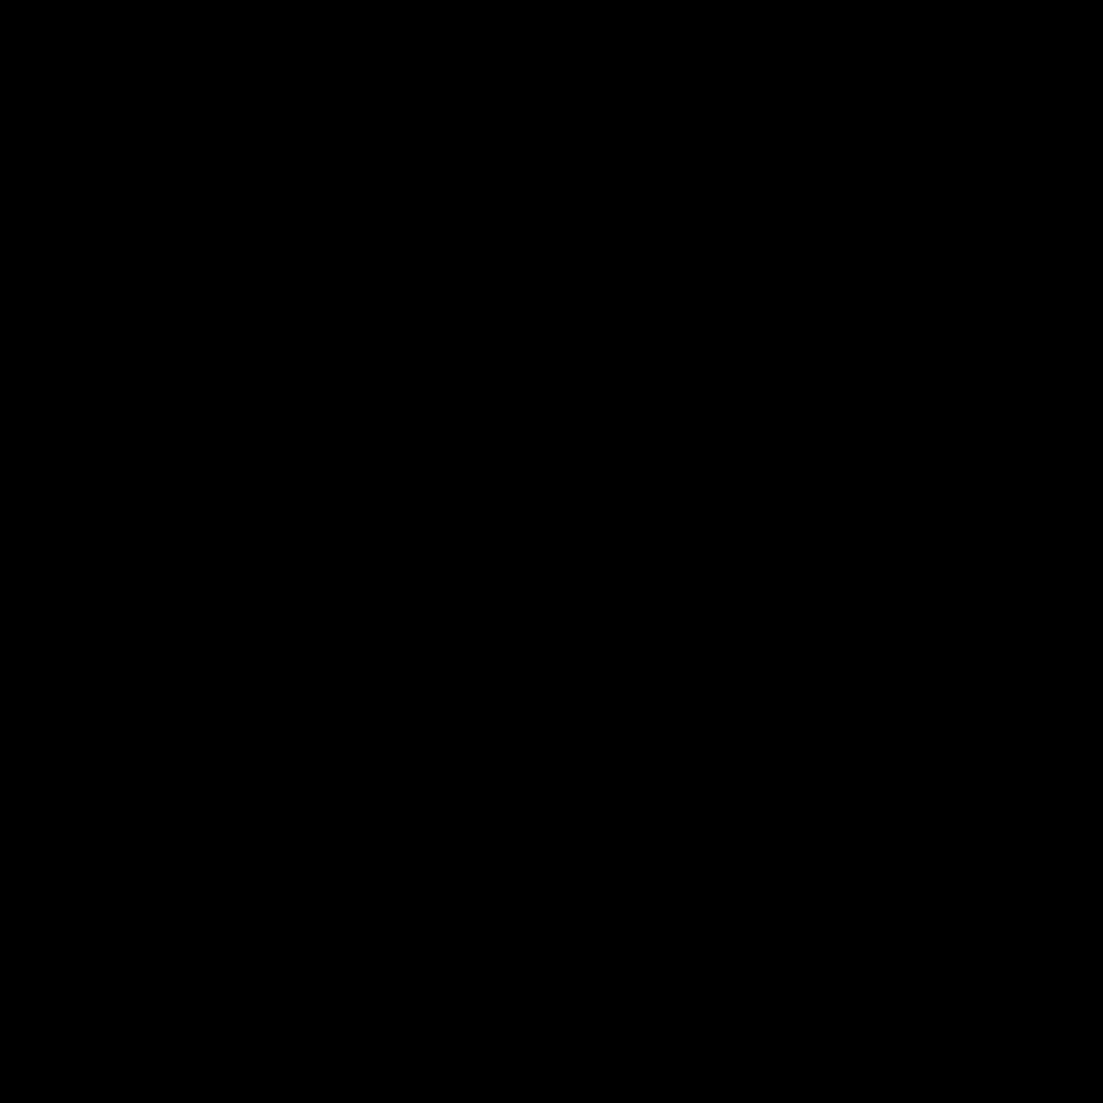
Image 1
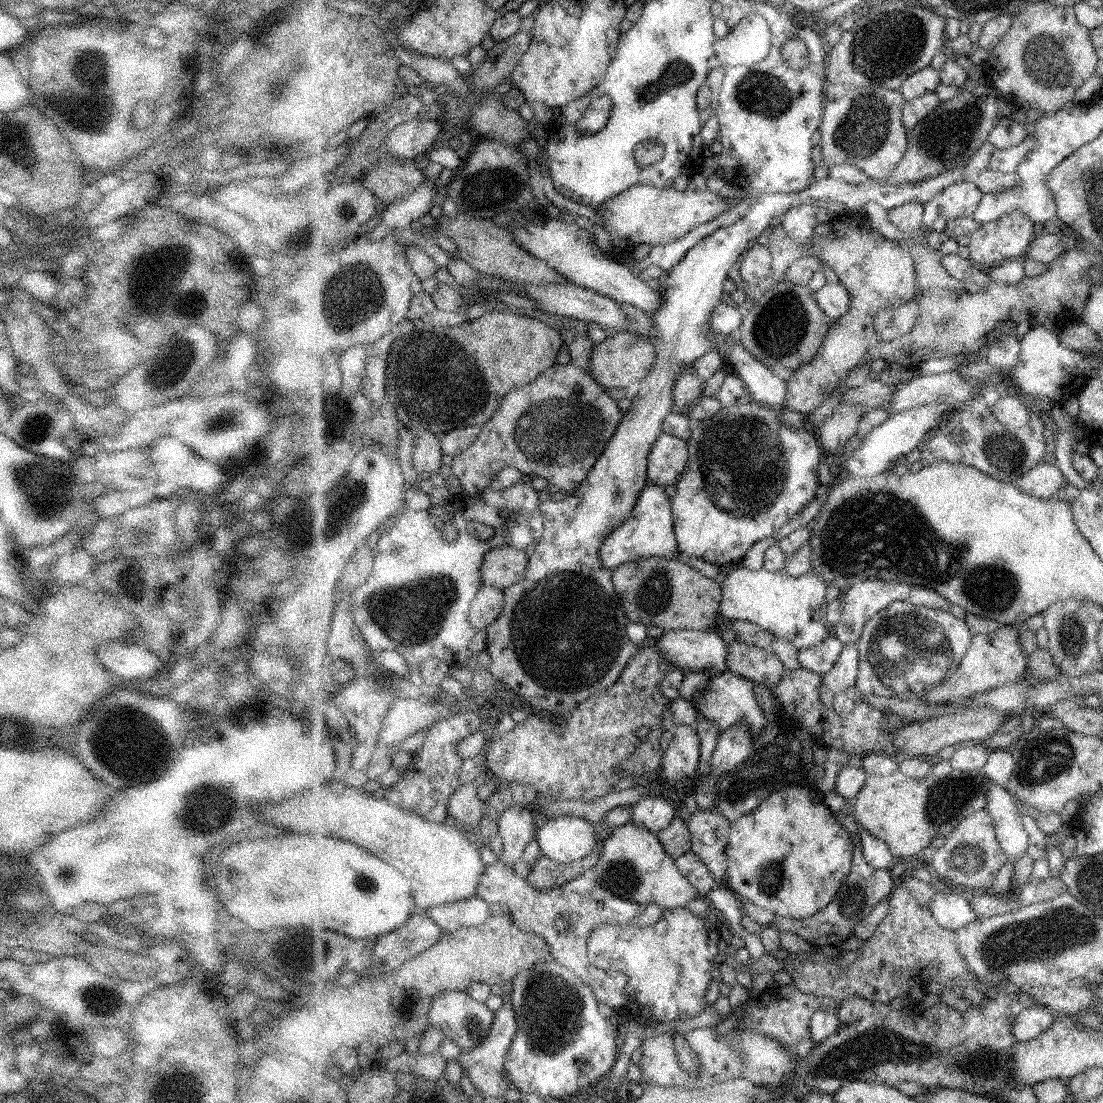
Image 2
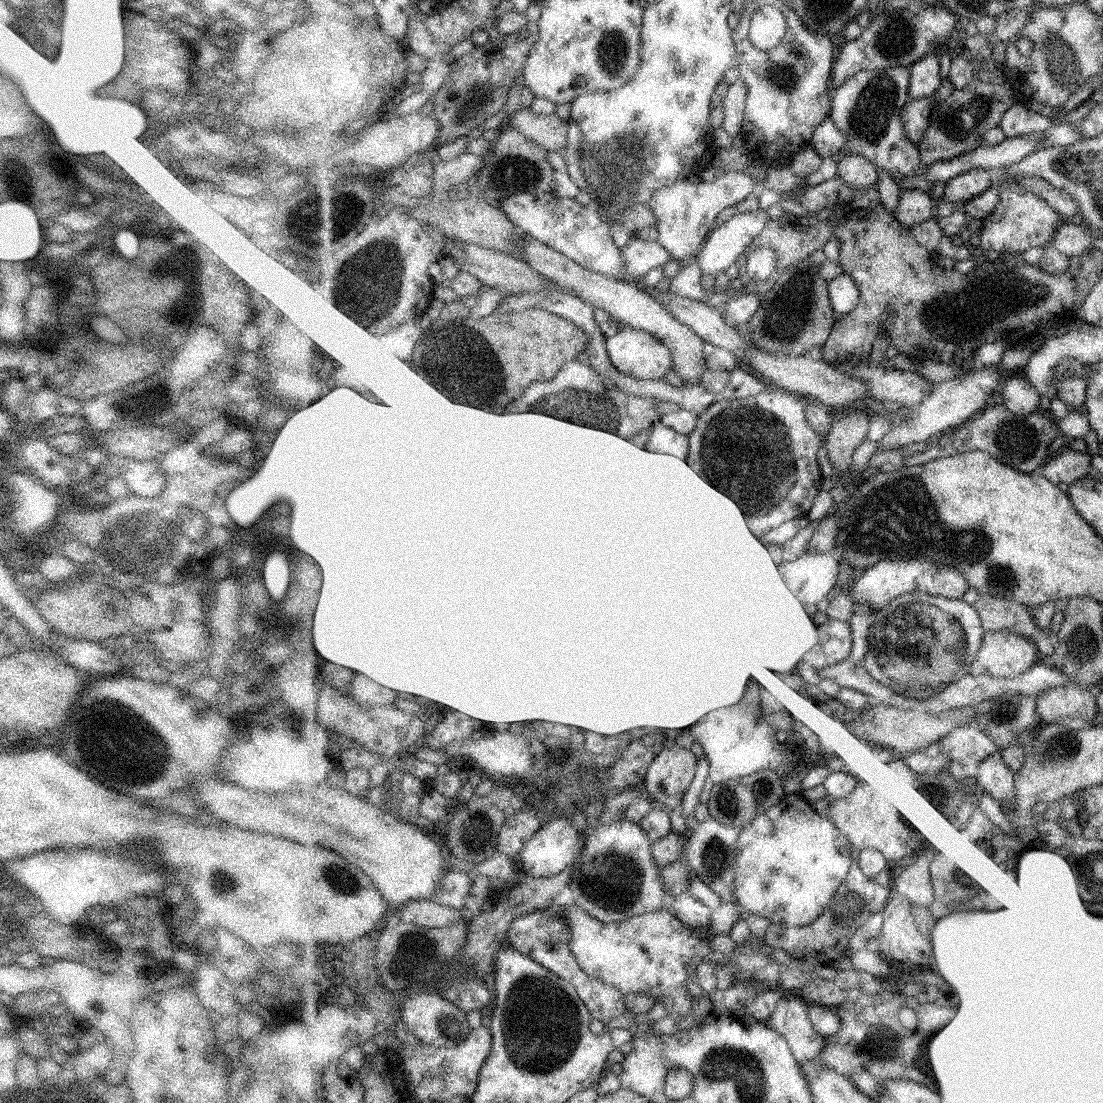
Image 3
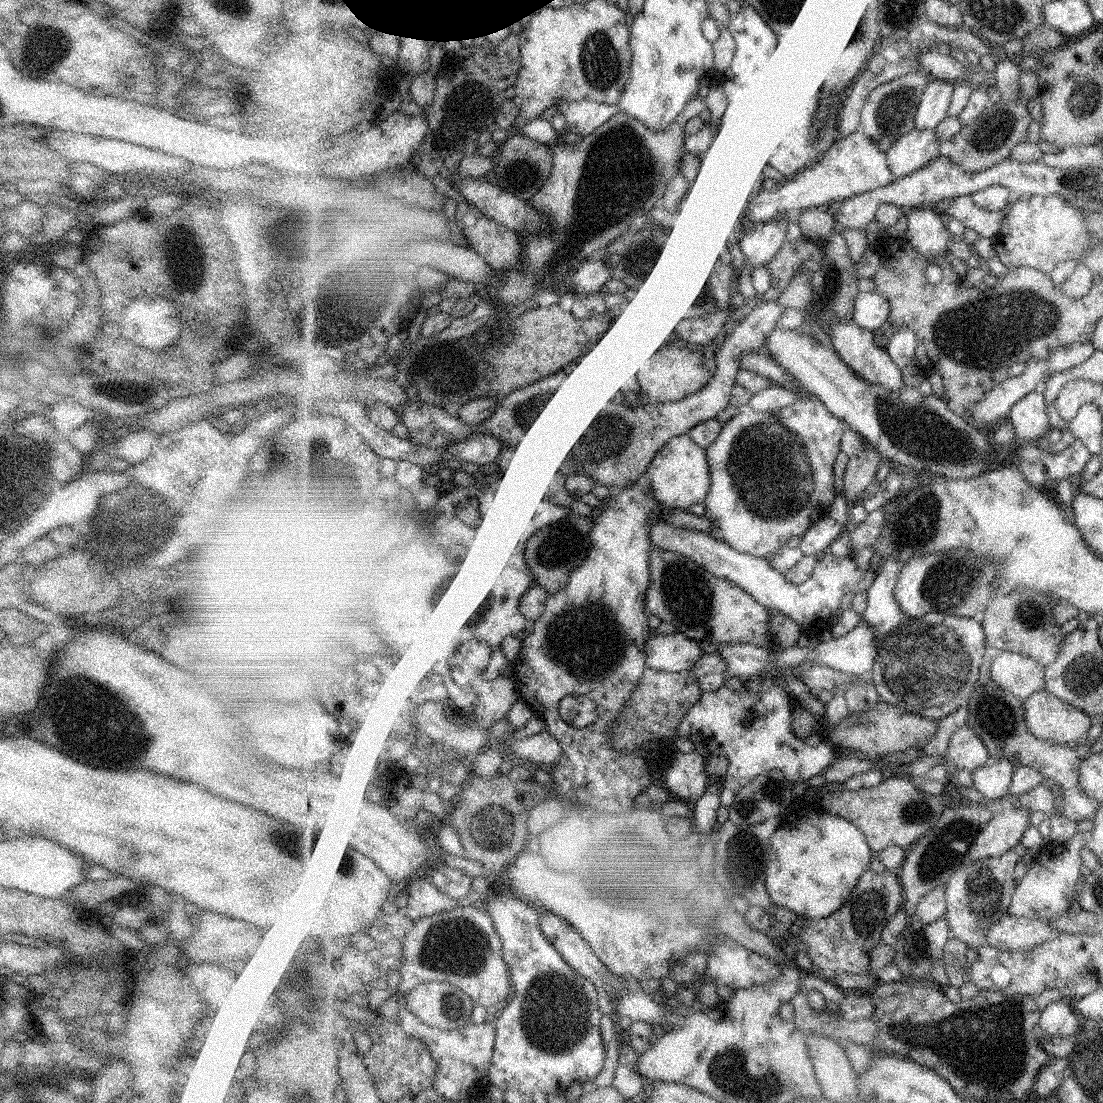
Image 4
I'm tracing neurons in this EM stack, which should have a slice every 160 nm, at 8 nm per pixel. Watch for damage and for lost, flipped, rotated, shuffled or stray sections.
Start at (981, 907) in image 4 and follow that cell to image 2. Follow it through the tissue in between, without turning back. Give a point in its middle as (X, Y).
(972, 856)

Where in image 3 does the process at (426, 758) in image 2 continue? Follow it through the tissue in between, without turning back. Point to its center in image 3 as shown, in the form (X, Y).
(460, 725)

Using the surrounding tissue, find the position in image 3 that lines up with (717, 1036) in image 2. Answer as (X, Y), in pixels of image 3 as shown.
(706, 1049)

